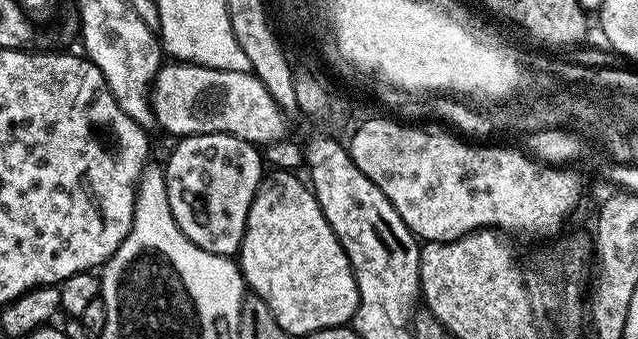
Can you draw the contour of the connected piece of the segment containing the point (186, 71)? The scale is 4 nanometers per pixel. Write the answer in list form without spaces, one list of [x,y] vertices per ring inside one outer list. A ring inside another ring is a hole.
[[[168,62],[160,67],[155,78],[155,86],[151,89],[151,107],[155,110],[158,126],[163,126],[174,137],[221,133],[236,135],[256,145],[268,145],[288,134],[288,116],[279,108],[269,89],[265,89],[265,85],[261,85],[259,78],[250,71],[222,71],[212,67],[199,67],[196,63]]]

